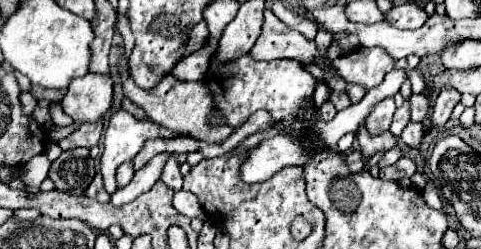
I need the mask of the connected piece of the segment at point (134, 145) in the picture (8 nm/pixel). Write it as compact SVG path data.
M124 109L110 117L108 129L104 133L104 153L100 157L100 173L104 177L104 189L108 195L116 191L116 167L130 161L144 145L146 139L154 137L174 137L178 133L168 131L150 119L134 119Z

